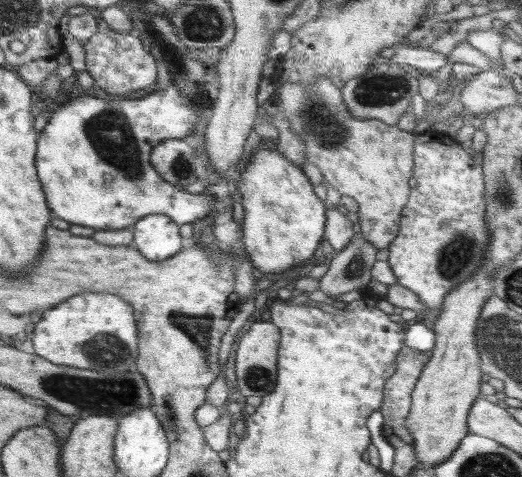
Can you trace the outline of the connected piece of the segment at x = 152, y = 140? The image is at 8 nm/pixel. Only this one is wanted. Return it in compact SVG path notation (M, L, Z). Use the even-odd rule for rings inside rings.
M176 84L168 85L164 91L154 92L146 94L146 97L140 99L129 99L129 100L116 100L99 93L95 96L78 96L76 99L71 99L66 105L61 105L56 108L56 111L52 113L41 132L41 139L38 140L38 151L37 151L37 176L41 180L42 185L46 185L45 196L50 197L50 215L54 214L56 217L70 223L71 225L84 225L84 227L92 227L96 230L116 230L126 229L133 227L142 217L146 217L150 214L160 214L170 217L170 221L174 221L174 224L179 227L184 224L192 224L196 220L206 218L206 215L210 212L216 212L217 214L223 212L223 203L220 199L215 200L209 198L204 194L193 194L188 190L176 187L167 181L164 181L156 170L152 167L149 157L152 148L158 145L161 141L168 139L182 139L189 136L191 131L195 129L199 123L199 117L197 114L197 107L191 106L189 99L183 94L183 91L178 89Z

